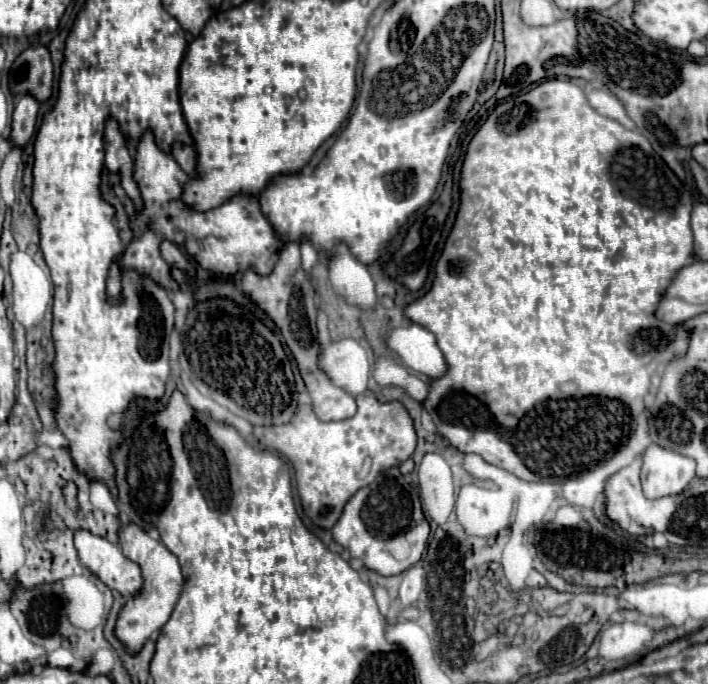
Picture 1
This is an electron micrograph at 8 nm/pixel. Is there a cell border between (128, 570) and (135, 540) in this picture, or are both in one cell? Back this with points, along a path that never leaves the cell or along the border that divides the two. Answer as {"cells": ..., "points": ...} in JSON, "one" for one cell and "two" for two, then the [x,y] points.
{"cells":"two","points":[[118,544],[122,548],[123,554],[129,560],[139,564],[144,582],[141,593],[126,601]]}

